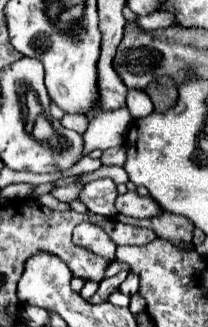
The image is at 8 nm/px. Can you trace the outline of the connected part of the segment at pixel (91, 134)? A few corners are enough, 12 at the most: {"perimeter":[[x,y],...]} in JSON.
{"perimeter":[[128,108],[90,120],[84,154],[124,144],[132,124]]}

